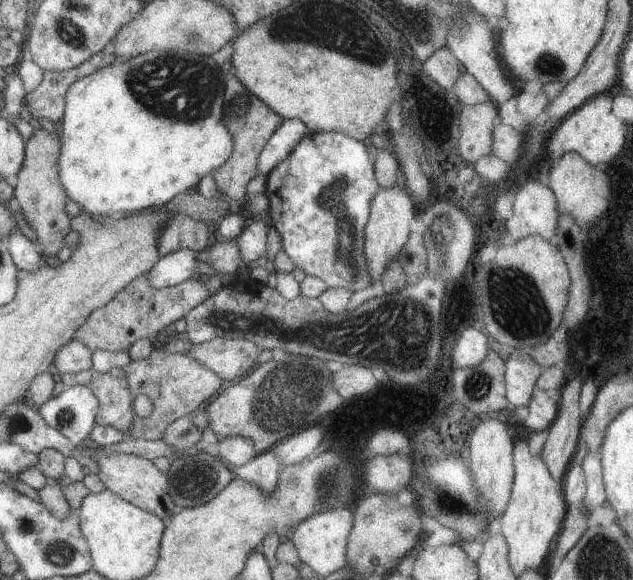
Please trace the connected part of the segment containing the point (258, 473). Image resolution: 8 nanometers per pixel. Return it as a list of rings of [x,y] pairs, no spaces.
[[[274,449],[258,454],[239,468],[230,464],[226,465],[235,473],[236,478],[252,482],[265,492],[272,493],[279,482],[281,463]]]

